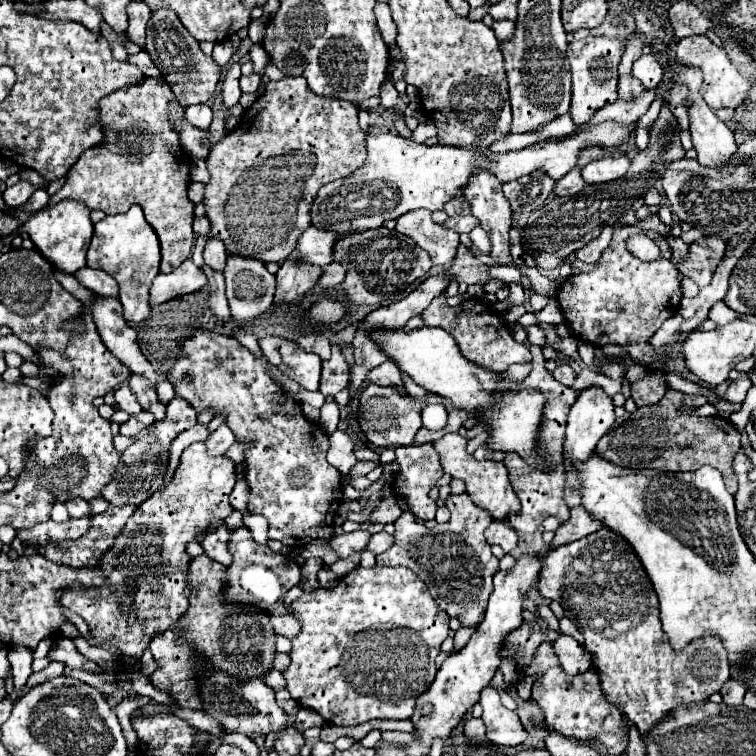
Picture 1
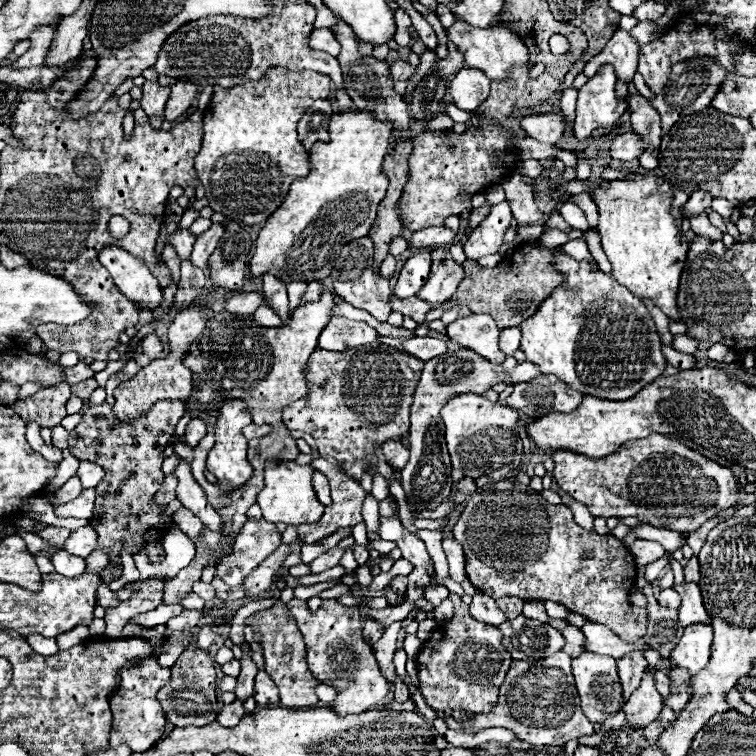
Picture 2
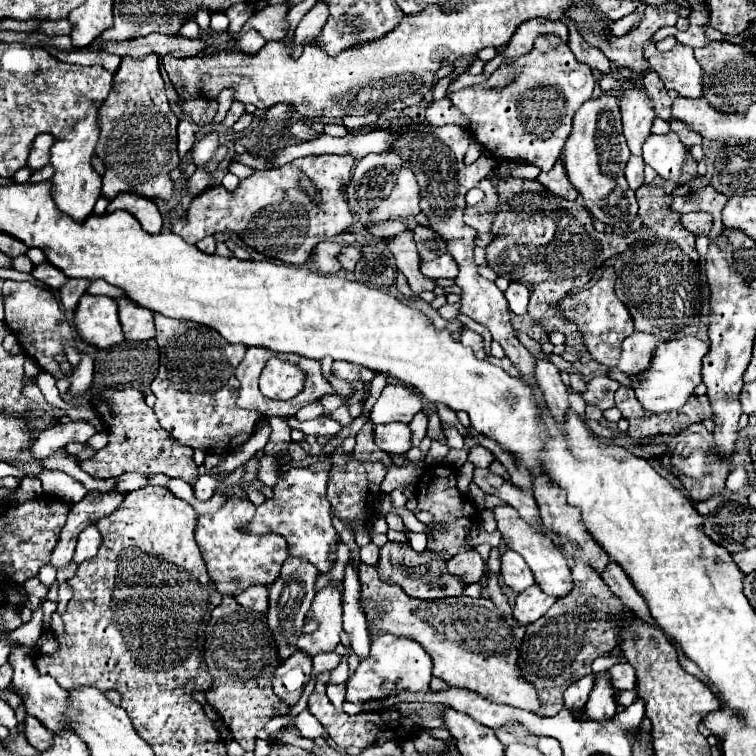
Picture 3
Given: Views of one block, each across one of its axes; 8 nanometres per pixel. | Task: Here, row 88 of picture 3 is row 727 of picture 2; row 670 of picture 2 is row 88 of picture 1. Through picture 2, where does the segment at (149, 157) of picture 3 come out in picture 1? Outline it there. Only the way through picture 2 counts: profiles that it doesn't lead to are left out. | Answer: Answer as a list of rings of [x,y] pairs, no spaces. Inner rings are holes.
[[[144,78],[142,84],[128,84],[102,98],[98,122],[104,130],[104,140],[82,152],[70,168],[64,188],[50,200],[72,198],[106,214],[128,212],[132,204],[142,206],[162,244],[160,272],[178,268],[194,246],[194,204],[186,194],[190,186],[190,156],[182,152],[178,130],[170,124],[170,100],[174,100],[170,86],[154,78]]]

